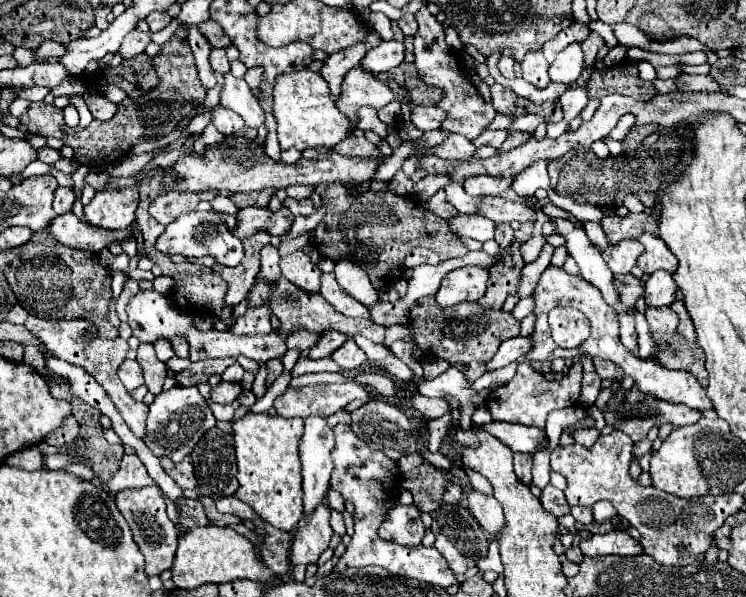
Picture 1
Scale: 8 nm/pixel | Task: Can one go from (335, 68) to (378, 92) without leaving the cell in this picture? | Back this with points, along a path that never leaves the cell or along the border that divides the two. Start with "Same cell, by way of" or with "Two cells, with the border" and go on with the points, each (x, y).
Two cells, with the border (335, 102), (340, 96), (341, 84), (345, 79), (346, 73), (352, 67), (360, 65)

